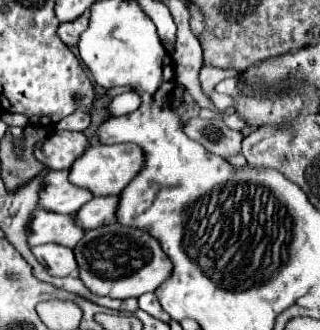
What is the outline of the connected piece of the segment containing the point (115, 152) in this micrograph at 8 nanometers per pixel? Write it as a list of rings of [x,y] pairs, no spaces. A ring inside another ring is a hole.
[[[96,144],[86,148],[86,152],[70,166],[70,182],[74,186],[86,188],[94,196],[112,196],[120,194],[124,186],[140,172],[144,164],[144,154],[136,144]]]

